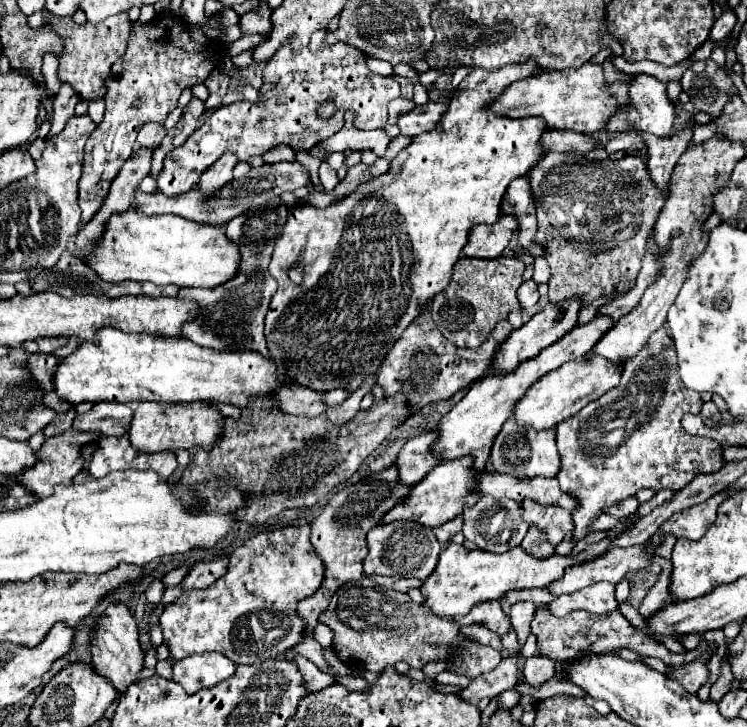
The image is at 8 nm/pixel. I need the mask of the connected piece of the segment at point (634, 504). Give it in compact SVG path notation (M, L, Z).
M631 497L631 499L625 499L621 503L609 505L609 509L605 509L605 513L613 515L613 517L629 517L637 511L637 507L639 507L639 501L635 497Z

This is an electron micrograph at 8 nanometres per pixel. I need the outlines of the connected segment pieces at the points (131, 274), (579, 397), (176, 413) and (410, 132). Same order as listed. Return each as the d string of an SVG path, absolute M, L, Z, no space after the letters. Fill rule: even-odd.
M129 209L127 213L113 215L109 219L109 225L103 233L103 239L95 245L93 253L89 255L89 267L109 283L121 283L121 281L137 281L145 283L151 281L155 285L177 285L177 287L217 287L231 281L239 271L241 251L239 245L233 243L223 227L215 225L201 225L177 215L161 215L161 217L147 217L143 213L137 213Z
M587 357L577 361L567 361L559 369L541 377L541 381L533 383L527 395L515 405L515 419L521 425L533 425L535 429L551 429L557 423L573 417L591 401L597 401L601 395L619 385L623 373L623 363L613 365L613 361L605 361L605 357Z
M151 401L139 403L135 417L131 421L129 429L129 441L137 451L143 453L157 453L157 451L177 451L177 449L213 449L217 439L221 437L221 425L223 415L203 403L191 403L191 405L157 405Z
M429 101L427 105L421 105L421 107L415 107L411 113L405 113L399 117L399 129L401 129L401 135L407 135L407 137L415 137L415 135L421 135L429 129L435 129L441 121L441 113L445 113L447 105L445 103L435 103L435 101Z

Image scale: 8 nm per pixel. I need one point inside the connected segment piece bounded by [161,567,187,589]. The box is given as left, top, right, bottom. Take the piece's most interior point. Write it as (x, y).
(174, 577)

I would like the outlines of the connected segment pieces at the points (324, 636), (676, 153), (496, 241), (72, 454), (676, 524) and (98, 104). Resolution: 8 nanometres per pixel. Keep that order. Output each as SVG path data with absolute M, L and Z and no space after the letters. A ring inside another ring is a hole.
M317 623L315 625L315 629L313 629L313 637L319 641L319 645L321 647L331 647L331 639L333 639L333 633L331 633L331 629L327 627L327 625L323 625L323 623Z
M691 127L679 131L677 135L673 135L669 139L659 139L649 133L639 133L639 135L645 141L647 151L649 151L647 153L647 169L653 177L653 183L657 185L657 189L667 189L673 167L693 137Z
M501 214L497 223L493 225L475 225L473 233L469 233L469 243L465 245L463 255L481 257L481 259L501 257L515 229L517 229L517 221L513 215L508 214Z
M69 429L61 435L55 435L55 437L49 437L43 447L39 449L39 455L37 455L37 463L27 469L23 475L21 475L21 485L27 485L29 491L35 495L35 497L49 497L49 493L53 493L55 485L63 483L63 485L71 485L73 477L77 473L81 473L83 469L83 461L81 461L81 449L87 445L87 443L93 443L101 437L101 433L85 433L85 431L79 431L79 429Z
M717 493L709 497L707 501L693 505L681 513L675 513L669 521L663 523L663 527L651 537L651 545L655 547L663 535L675 535L675 537L687 537L687 539L701 539L705 535L705 529L715 521L717 507L727 499L727 493Z
M95 99L95 101L91 101L91 103L89 103L89 117L91 117L91 121L93 121L95 125L99 125L99 123L101 123L103 109L105 109L103 99Z

